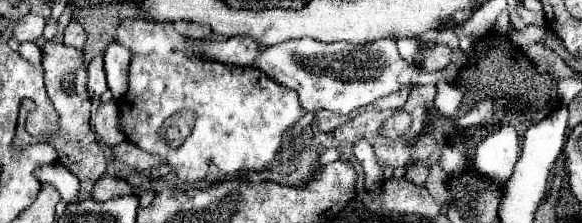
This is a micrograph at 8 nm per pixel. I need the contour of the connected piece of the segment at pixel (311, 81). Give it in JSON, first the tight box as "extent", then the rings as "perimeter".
{"extent":[254,38,460,114],"perimeter":[[[296,38],[290,42],[264,48],[258,60],[254,62],[254,68],[278,80],[278,84],[296,90],[304,110],[310,112],[332,110],[336,114],[350,114],[360,106],[366,106],[378,100],[380,96],[396,92],[404,86],[436,84],[436,82],[452,84],[460,70],[454,62],[450,62],[438,72],[418,70],[414,64],[408,64],[400,56],[394,38],[366,42],[366,46],[350,46],[348,42],[322,44],[312,38]]]}

